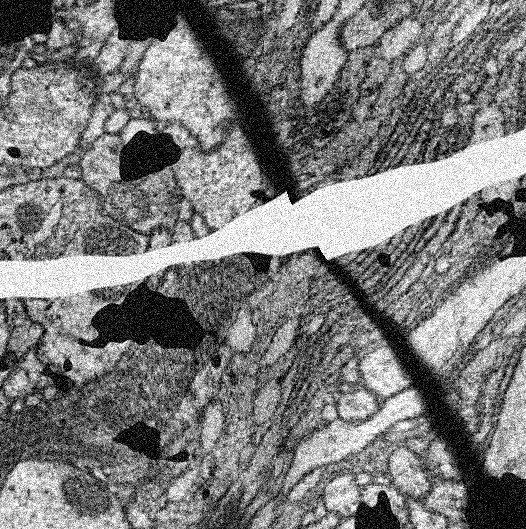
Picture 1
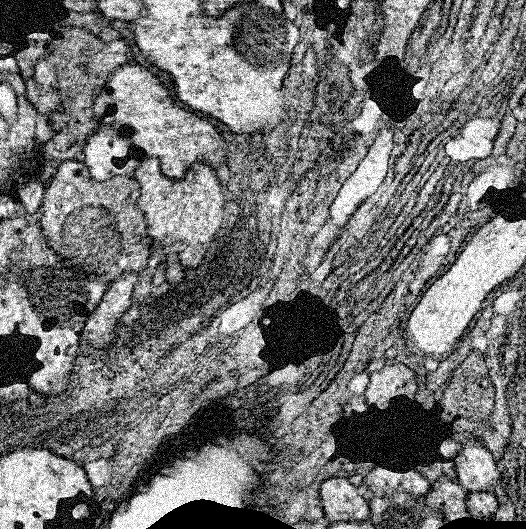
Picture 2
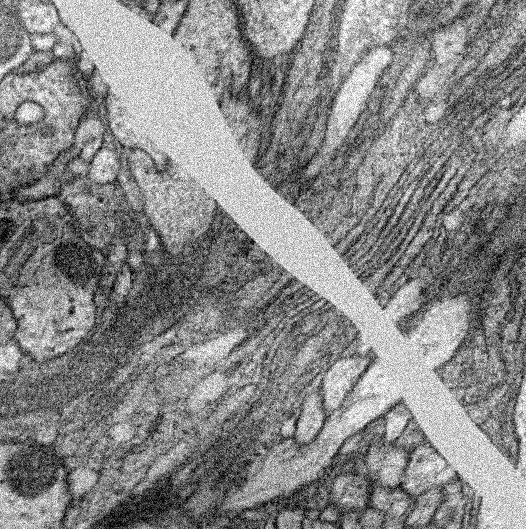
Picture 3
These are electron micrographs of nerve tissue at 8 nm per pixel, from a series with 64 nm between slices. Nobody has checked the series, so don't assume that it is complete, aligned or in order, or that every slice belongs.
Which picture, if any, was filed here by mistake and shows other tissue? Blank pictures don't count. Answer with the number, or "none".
none

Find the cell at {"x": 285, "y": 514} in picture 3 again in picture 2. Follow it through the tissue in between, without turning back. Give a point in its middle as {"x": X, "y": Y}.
{"x": 342, "y": 505}

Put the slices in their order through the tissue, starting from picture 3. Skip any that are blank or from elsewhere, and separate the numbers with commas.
3, 1, 2

